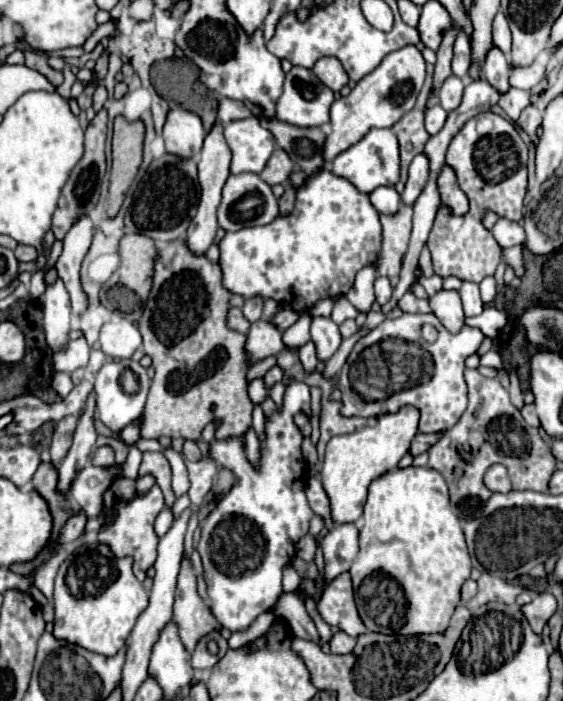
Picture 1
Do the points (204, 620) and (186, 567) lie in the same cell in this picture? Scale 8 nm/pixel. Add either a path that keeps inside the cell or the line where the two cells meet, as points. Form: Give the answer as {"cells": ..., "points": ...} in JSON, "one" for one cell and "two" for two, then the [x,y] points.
{"cells":"one","points":[[197,604]]}

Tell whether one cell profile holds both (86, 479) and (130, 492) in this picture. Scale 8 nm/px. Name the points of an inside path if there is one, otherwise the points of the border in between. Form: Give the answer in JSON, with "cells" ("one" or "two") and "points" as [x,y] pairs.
{"cells":"two","points":[[111,489],[110,487],[114,480],[123,476]]}

